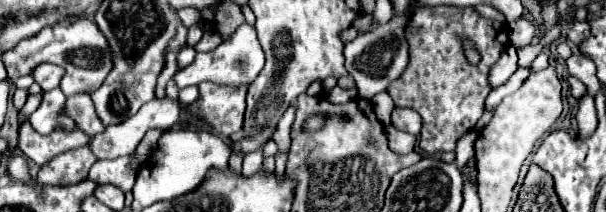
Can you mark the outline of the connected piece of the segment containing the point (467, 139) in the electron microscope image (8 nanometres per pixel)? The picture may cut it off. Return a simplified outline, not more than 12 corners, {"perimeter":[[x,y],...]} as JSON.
{"perimeter":[[464,133],[456,143],[458,169],[474,157],[474,141],[478,133]]}

